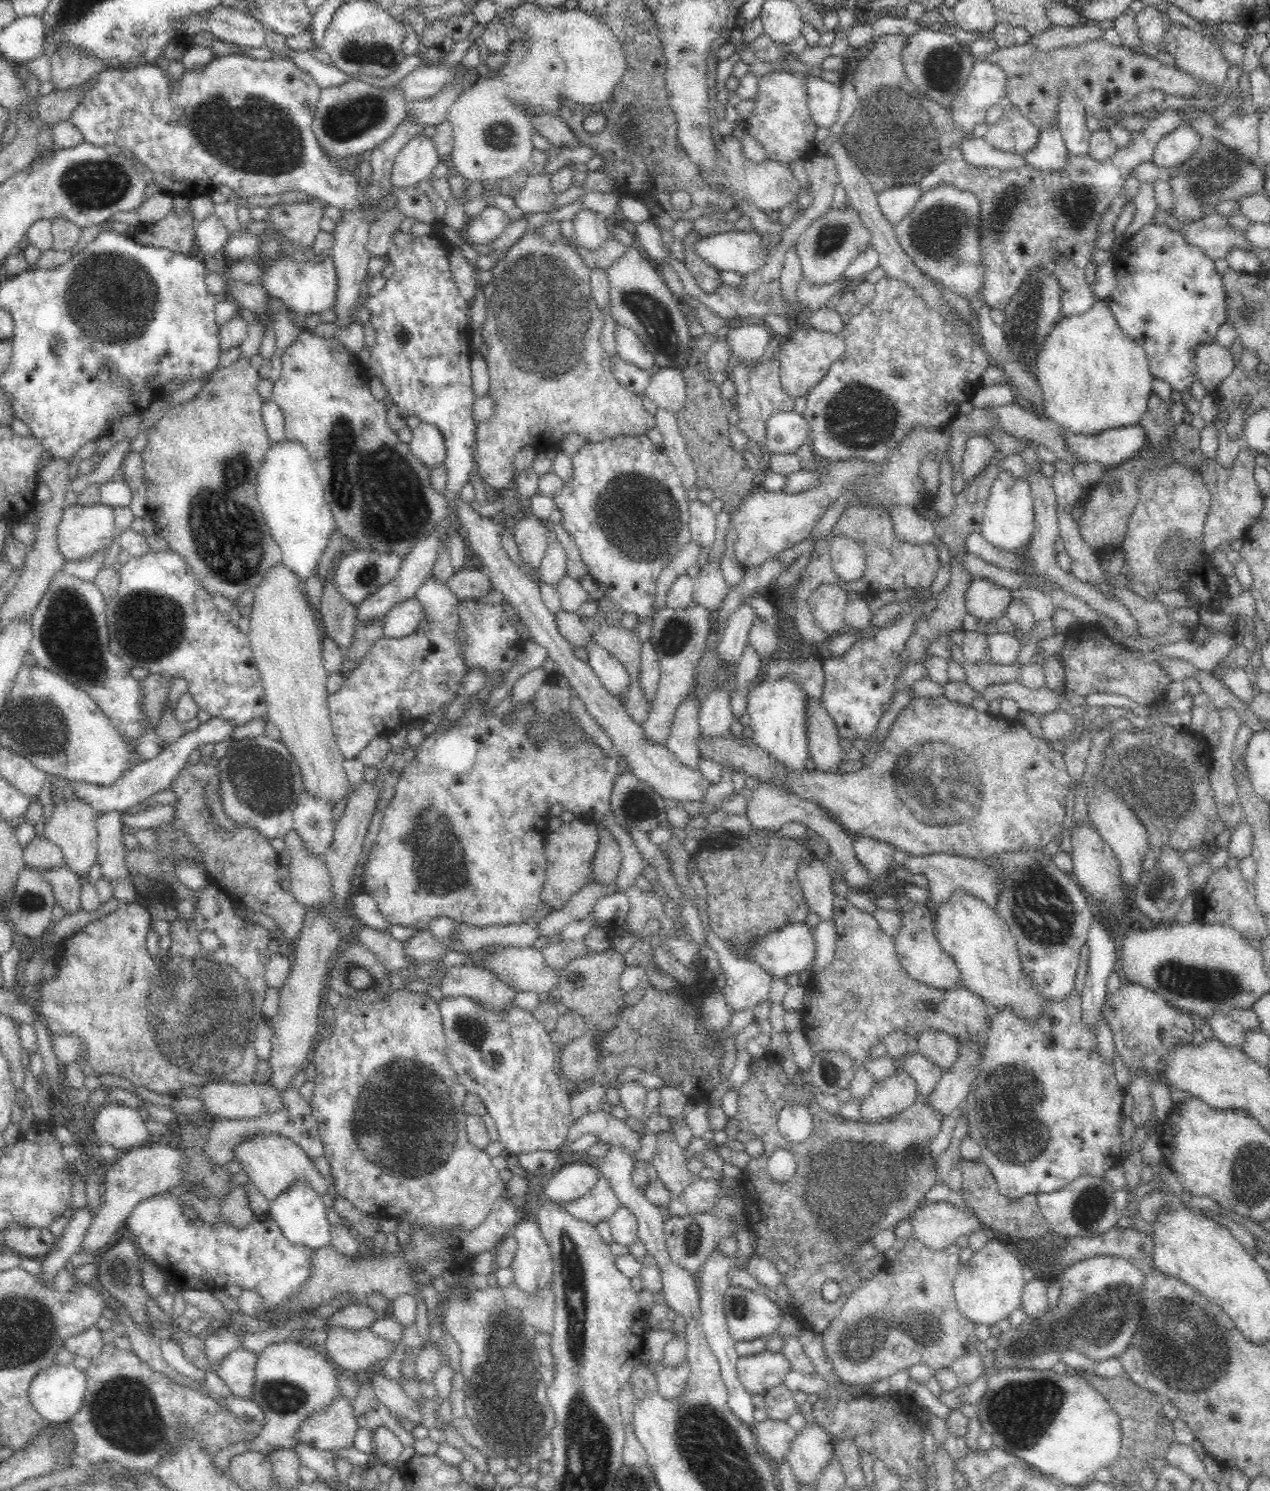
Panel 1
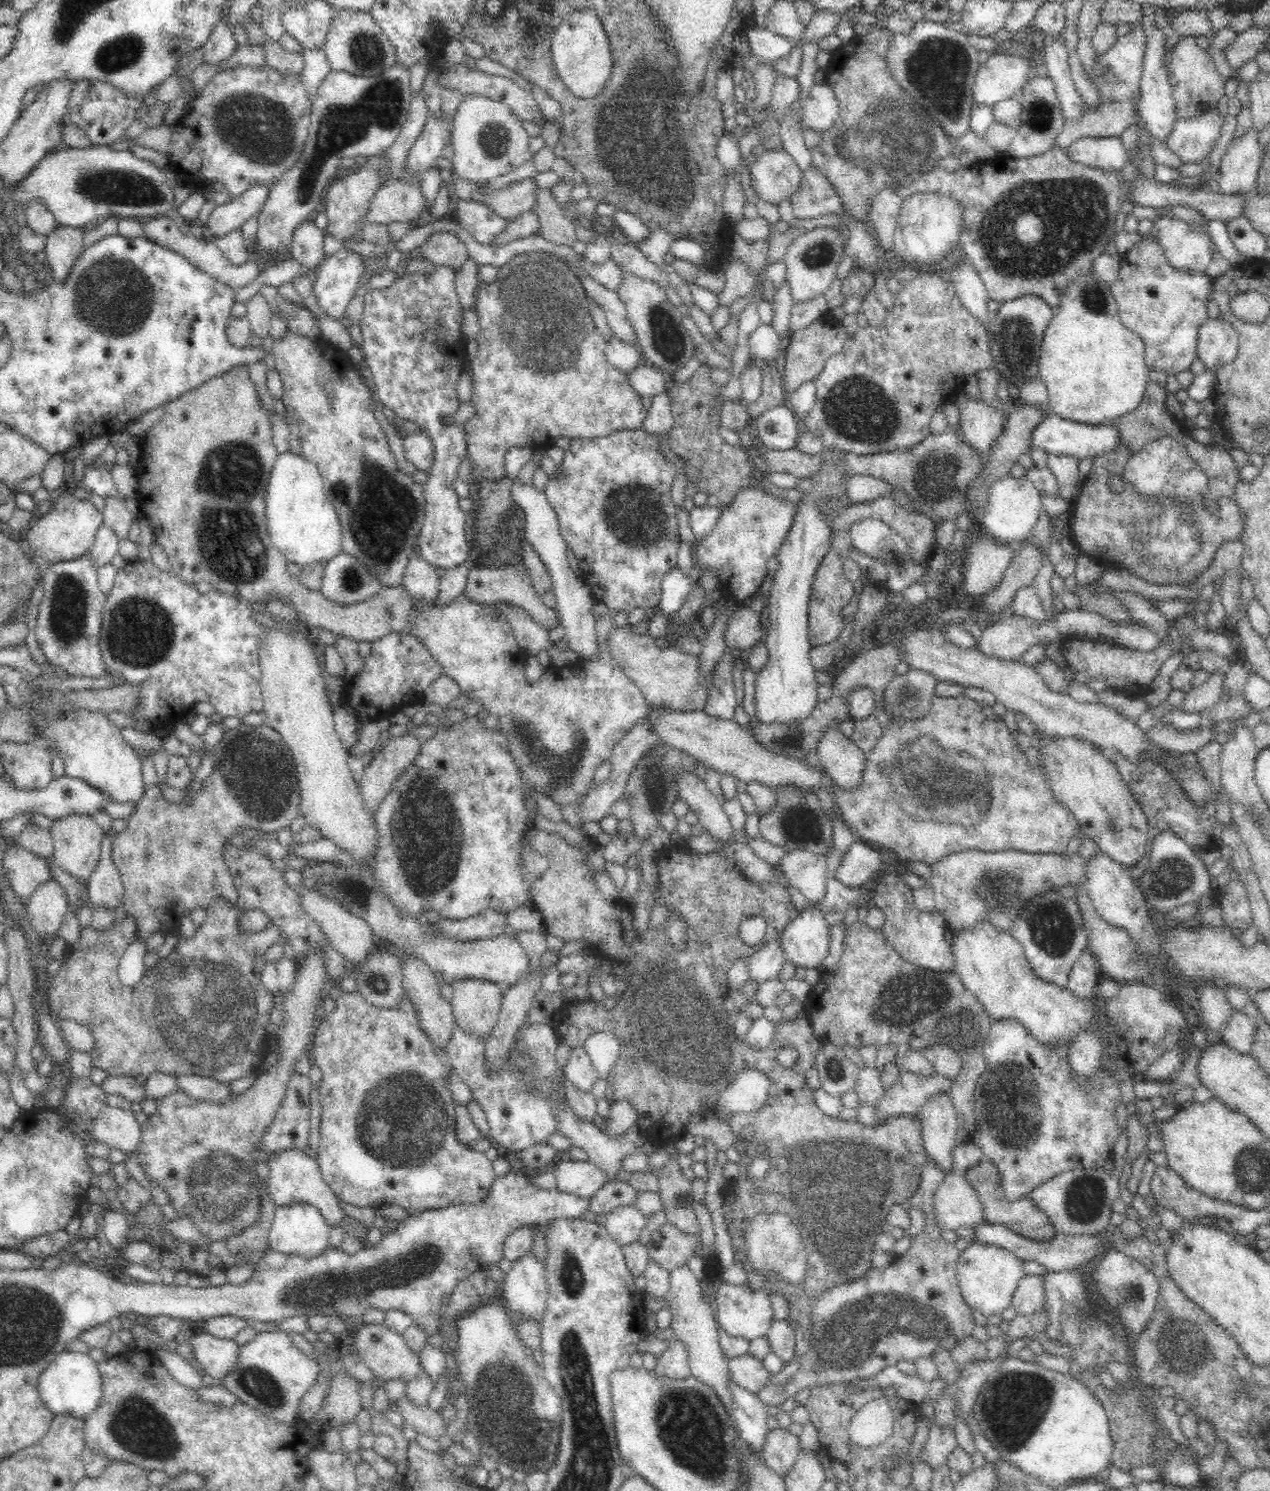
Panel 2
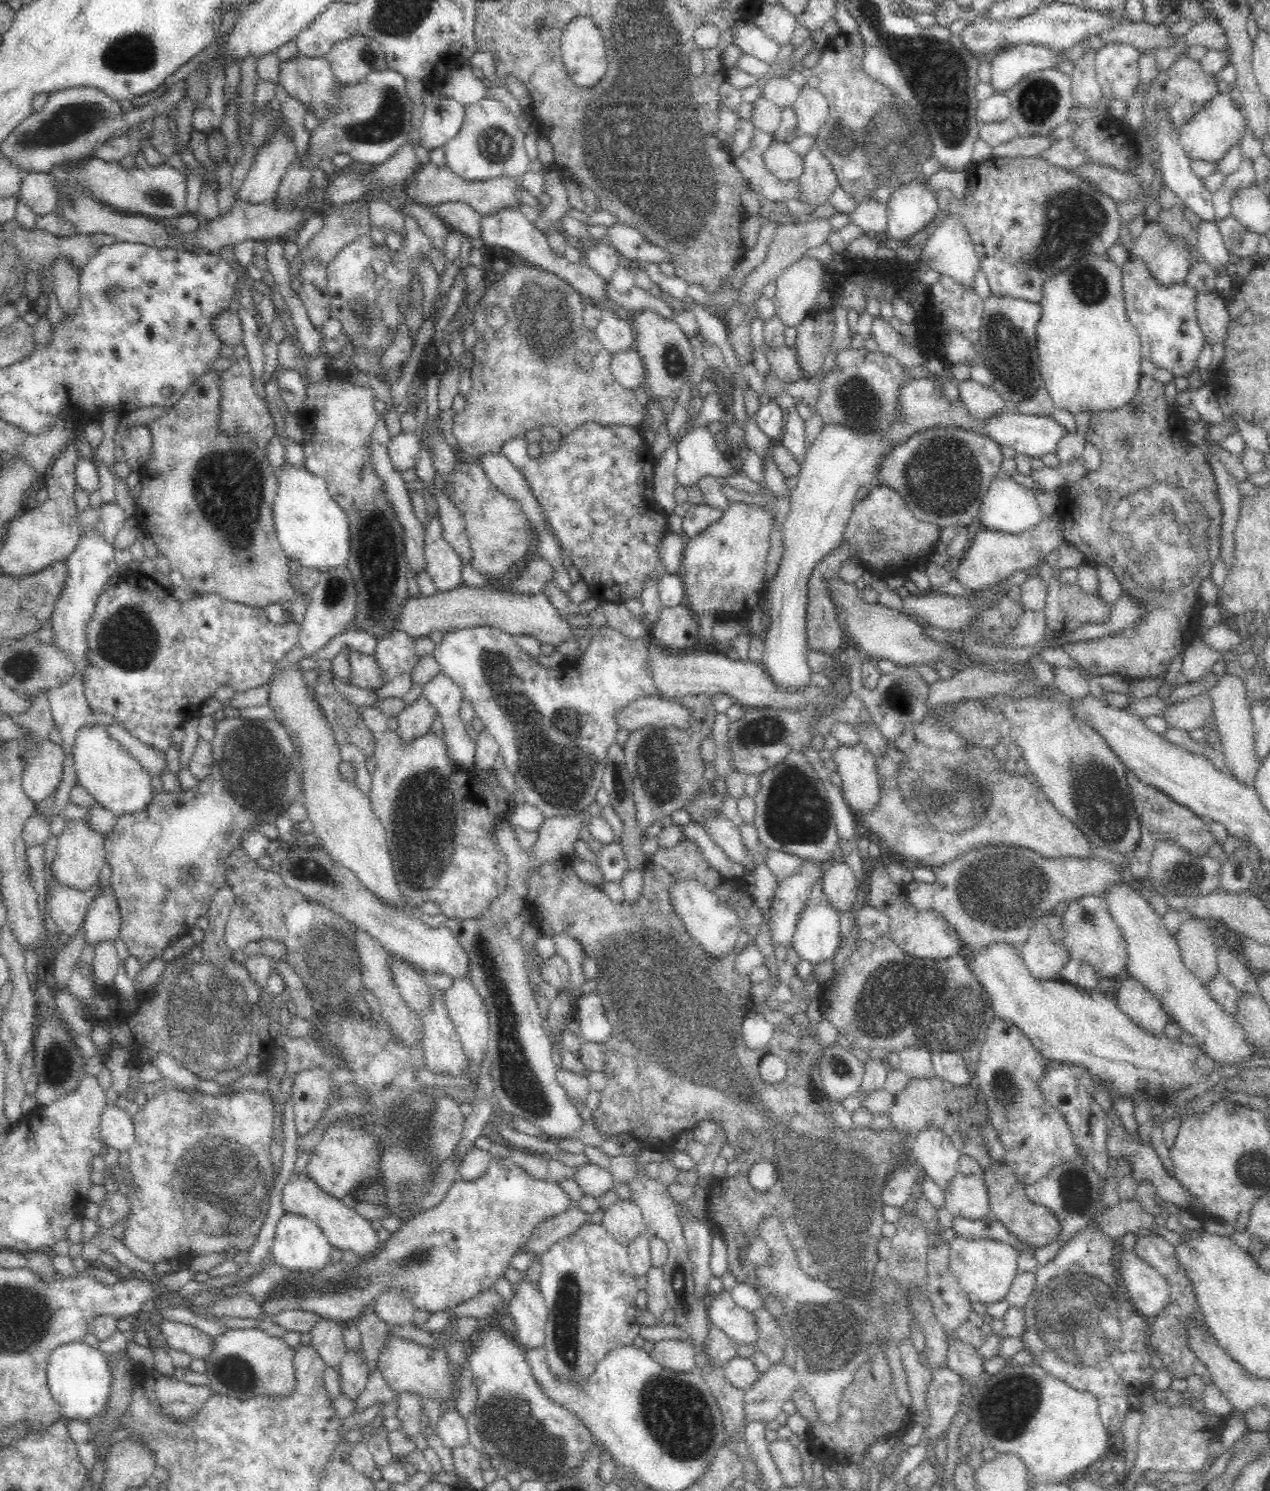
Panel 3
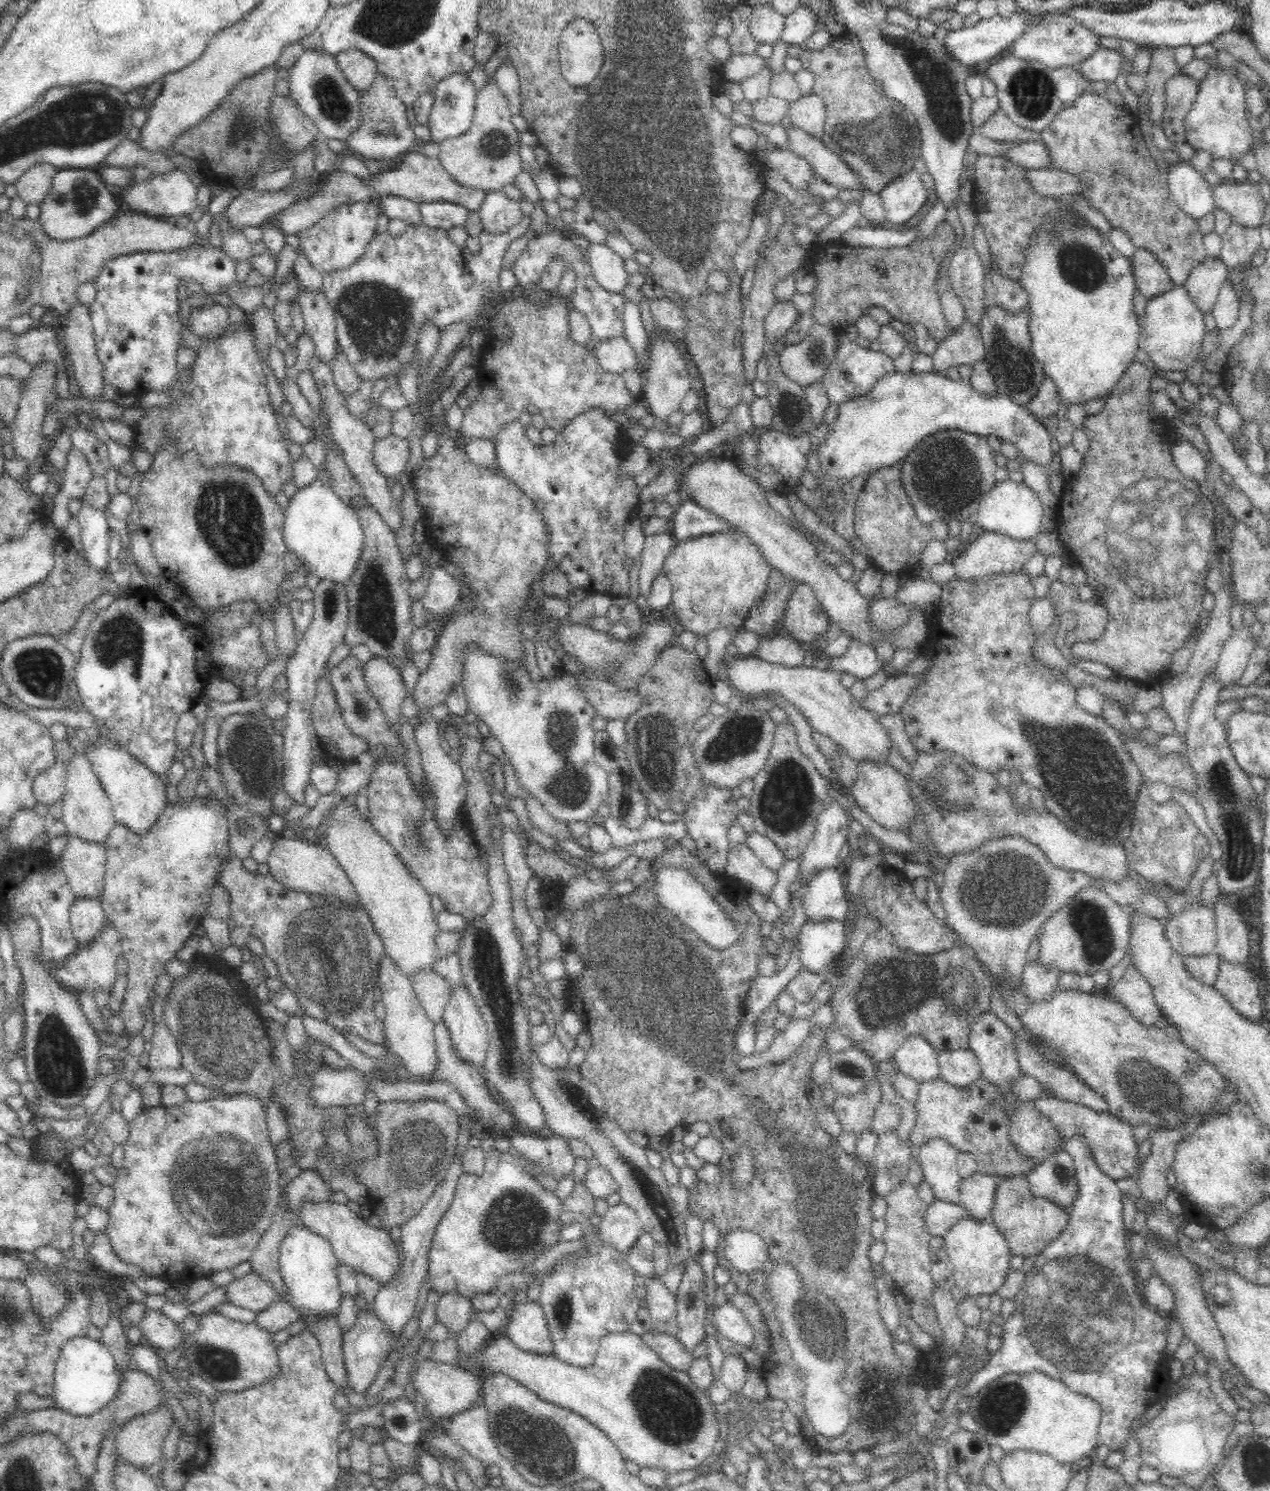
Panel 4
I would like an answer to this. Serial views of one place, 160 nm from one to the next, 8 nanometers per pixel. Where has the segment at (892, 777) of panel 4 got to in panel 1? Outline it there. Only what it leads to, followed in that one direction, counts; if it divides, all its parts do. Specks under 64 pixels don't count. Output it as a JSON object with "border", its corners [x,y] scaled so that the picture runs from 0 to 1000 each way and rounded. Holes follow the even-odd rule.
{"border":[[[635,468],[635,498],[643,517],[659,517],[666,511],[657,484],[644,468]]]}

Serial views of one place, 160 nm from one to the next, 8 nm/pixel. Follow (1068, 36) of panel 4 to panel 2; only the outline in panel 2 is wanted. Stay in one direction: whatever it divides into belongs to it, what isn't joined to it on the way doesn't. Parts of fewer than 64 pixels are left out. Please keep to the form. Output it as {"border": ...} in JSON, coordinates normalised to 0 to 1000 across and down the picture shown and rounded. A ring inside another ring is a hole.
{"border":[[[784,34],[780,38],[770,44],[767,52],[767,59],[765,59],[766,71],[782,71],[788,67],[802,64],[805,56],[808,55],[809,51],[809,42],[808,40],[791,34]]]}

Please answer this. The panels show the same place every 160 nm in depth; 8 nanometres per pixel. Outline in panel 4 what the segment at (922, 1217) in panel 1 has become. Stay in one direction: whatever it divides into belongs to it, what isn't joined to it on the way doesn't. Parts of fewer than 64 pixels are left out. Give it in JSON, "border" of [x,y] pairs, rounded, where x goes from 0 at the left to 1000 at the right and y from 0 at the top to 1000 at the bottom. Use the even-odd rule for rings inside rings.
{"border":[[[767,787],[756,793],[755,806],[766,817],[780,816],[783,798],[787,789]]]}

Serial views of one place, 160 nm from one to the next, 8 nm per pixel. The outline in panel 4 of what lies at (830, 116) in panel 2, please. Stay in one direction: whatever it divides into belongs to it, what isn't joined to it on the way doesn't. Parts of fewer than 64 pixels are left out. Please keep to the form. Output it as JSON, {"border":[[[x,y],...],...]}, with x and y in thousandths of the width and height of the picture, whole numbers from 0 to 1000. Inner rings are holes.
{"border":[[[643,62],[635,63],[622,69],[620,78],[622,78],[624,85],[646,93],[650,82],[650,70]]]}

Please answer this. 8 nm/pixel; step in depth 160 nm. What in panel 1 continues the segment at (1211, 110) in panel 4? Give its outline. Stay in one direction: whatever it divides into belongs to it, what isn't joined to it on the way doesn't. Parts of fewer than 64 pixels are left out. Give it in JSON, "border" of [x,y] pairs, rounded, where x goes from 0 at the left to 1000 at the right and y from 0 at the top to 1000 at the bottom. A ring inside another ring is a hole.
{"border":[[[934,82],[912,95],[904,109],[912,113],[923,113],[935,107],[935,105],[942,101],[946,93],[946,92]]]}

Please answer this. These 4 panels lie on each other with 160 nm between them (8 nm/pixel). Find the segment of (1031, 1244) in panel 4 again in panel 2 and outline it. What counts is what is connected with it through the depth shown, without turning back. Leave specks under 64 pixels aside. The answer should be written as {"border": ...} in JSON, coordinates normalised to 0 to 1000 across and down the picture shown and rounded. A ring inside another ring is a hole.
{"border":[[[774,777],[770,781],[762,783],[759,788],[762,795],[765,796],[769,799],[769,801],[770,801],[775,820],[791,822],[800,828],[811,832],[820,832],[830,829],[831,826],[827,818],[817,810],[817,808],[814,808],[810,801],[798,806],[795,806],[791,802],[787,795],[787,787],[778,777]]]}

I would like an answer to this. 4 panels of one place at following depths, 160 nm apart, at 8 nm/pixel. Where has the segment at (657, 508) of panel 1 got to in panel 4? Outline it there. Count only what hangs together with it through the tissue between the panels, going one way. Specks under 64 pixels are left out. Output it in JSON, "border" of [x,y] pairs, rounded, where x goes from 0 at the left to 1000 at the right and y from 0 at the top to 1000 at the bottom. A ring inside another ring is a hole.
{"border":[[[466,274],[466,275],[454,279],[449,283],[447,286],[439,291],[438,295],[435,296],[436,298],[435,299],[419,298],[417,296],[416,296],[416,293],[414,293],[413,288],[413,286],[412,286],[409,282],[405,282],[404,284],[396,286],[390,295],[391,307],[392,307],[394,317],[402,322],[403,325],[406,325],[414,333],[417,333],[420,336],[424,343],[425,343],[427,349],[428,349],[428,353],[430,353],[433,378],[441,382],[446,386],[451,396],[454,394],[459,394],[462,399],[476,398],[481,401],[491,401],[495,397],[496,381],[498,380],[497,375],[494,374],[494,371],[493,371],[493,364],[491,363],[492,354],[496,349],[502,346],[503,339],[506,337],[503,335],[503,330],[505,328],[501,325],[501,319],[497,319],[497,318],[490,317],[491,305],[494,304],[494,300],[498,298],[494,294],[493,288],[487,282],[480,280],[473,274]]]}

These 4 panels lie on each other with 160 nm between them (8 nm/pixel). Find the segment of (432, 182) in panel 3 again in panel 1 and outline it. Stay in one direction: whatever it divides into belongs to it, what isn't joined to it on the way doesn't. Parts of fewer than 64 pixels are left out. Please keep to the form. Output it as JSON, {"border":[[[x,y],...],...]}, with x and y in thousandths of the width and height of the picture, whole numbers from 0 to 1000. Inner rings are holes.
{"border":[[[420,117],[416,119],[410,128],[404,133],[406,138],[414,144],[431,143],[441,129],[436,129],[432,117]]]}

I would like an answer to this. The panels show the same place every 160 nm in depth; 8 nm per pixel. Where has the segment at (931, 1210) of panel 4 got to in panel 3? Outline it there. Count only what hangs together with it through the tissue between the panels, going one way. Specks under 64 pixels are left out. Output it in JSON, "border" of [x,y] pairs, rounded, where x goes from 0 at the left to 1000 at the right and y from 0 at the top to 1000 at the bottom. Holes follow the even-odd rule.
{"border":[[[778,814],[772,818],[761,818],[757,816],[751,816],[750,826],[753,826],[754,830],[761,832],[783,832],[784,833],[791,833],[794,834],[802,841],[804,840],[812,840],[814,841],[817,837],[809,836],[804,832],[802,832],[785,817]]]}

